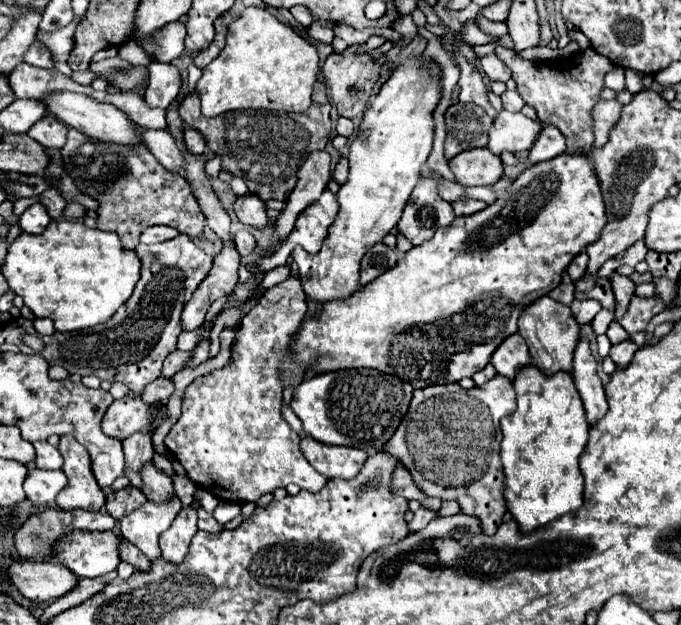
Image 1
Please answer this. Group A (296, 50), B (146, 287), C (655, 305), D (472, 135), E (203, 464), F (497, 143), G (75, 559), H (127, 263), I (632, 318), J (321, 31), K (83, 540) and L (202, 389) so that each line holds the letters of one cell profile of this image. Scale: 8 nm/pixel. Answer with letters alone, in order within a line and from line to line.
A
B
C I
D
E L
F
G K
H
J

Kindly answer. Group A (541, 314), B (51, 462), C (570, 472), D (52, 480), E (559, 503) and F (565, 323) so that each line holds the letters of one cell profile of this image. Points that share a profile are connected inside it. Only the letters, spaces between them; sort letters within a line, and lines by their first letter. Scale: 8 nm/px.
A F
B
C E
D

